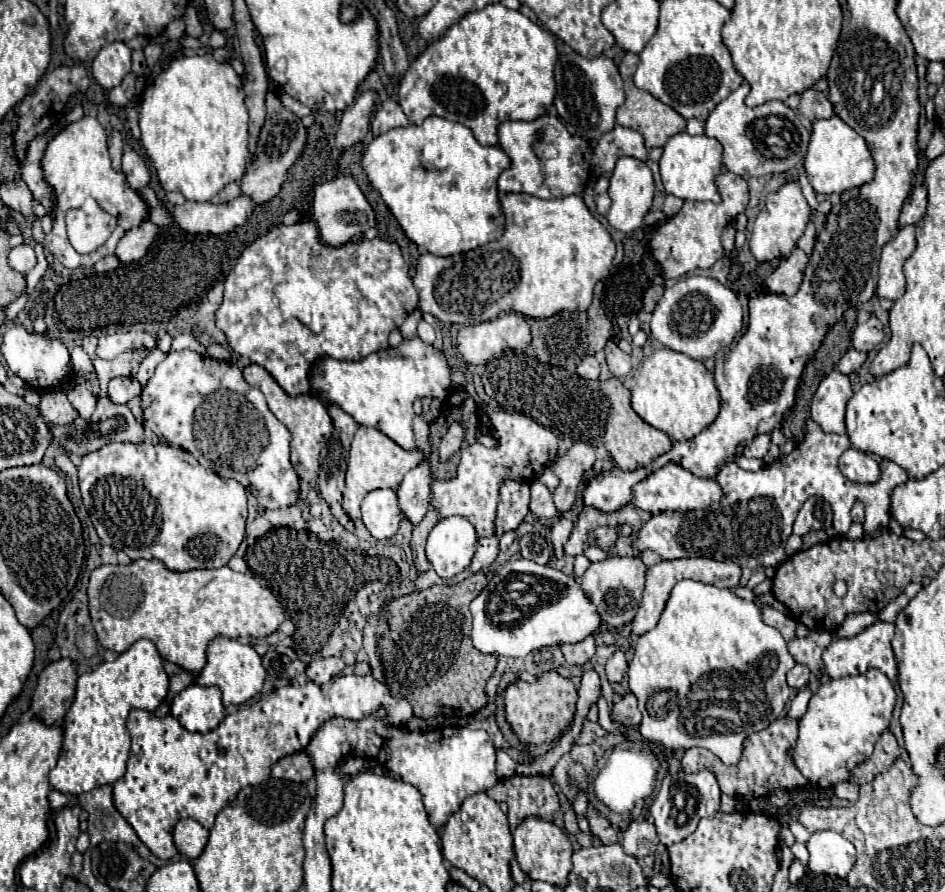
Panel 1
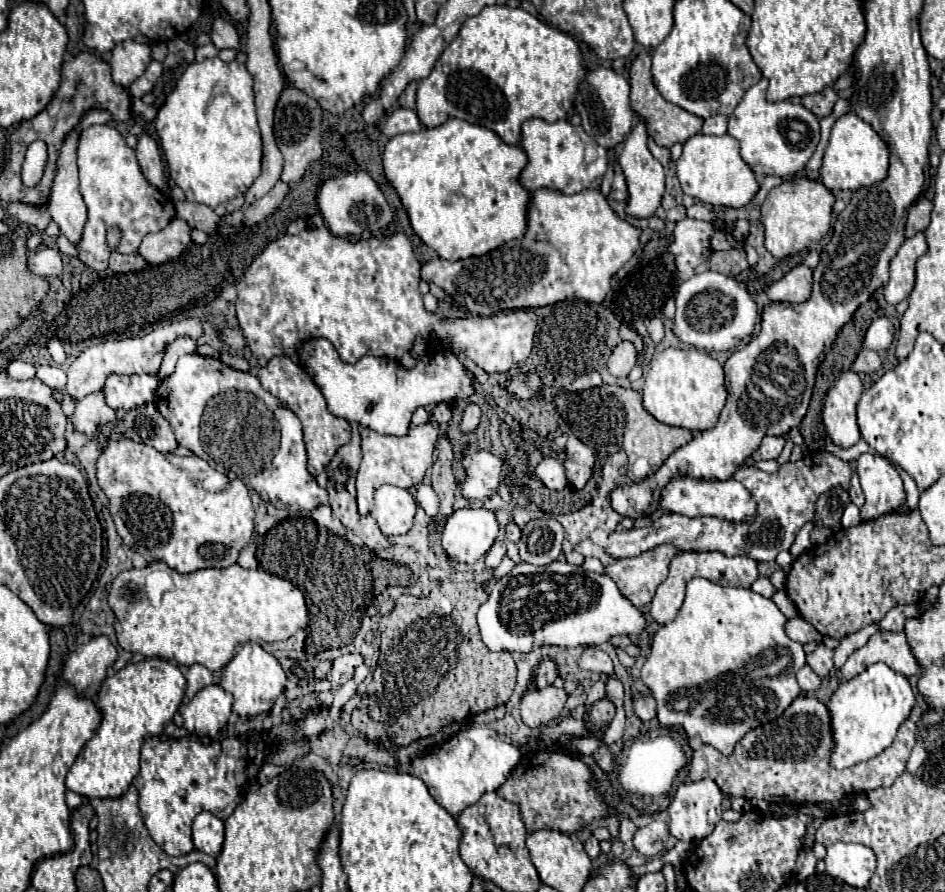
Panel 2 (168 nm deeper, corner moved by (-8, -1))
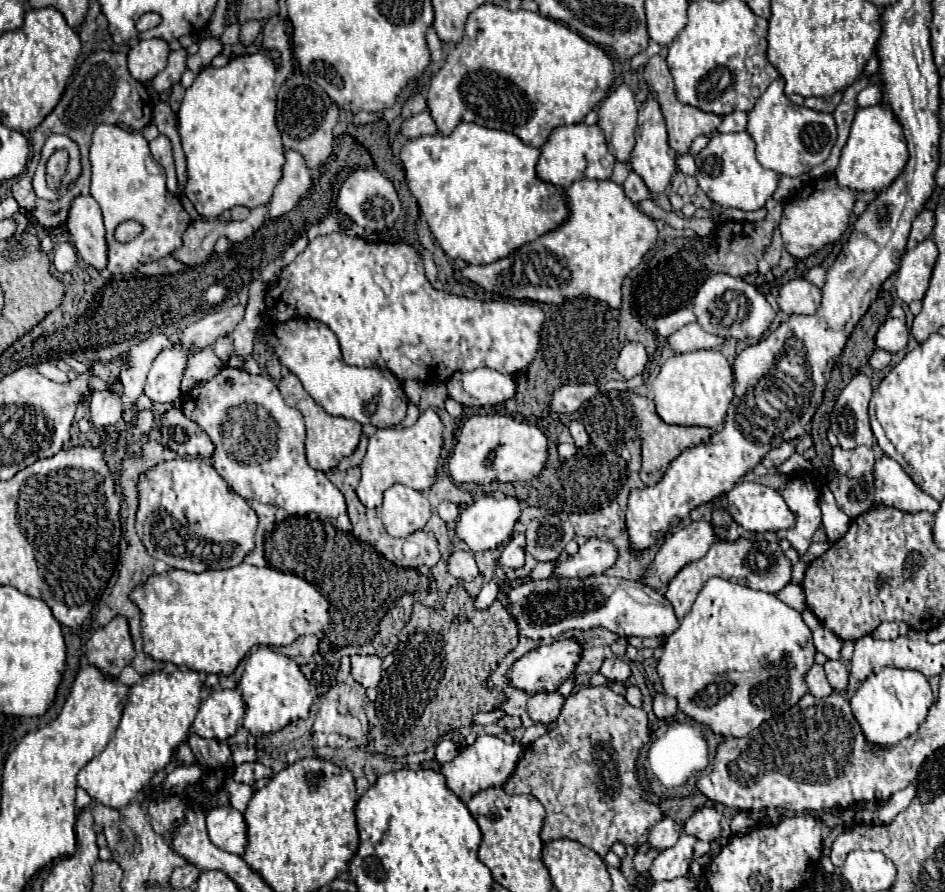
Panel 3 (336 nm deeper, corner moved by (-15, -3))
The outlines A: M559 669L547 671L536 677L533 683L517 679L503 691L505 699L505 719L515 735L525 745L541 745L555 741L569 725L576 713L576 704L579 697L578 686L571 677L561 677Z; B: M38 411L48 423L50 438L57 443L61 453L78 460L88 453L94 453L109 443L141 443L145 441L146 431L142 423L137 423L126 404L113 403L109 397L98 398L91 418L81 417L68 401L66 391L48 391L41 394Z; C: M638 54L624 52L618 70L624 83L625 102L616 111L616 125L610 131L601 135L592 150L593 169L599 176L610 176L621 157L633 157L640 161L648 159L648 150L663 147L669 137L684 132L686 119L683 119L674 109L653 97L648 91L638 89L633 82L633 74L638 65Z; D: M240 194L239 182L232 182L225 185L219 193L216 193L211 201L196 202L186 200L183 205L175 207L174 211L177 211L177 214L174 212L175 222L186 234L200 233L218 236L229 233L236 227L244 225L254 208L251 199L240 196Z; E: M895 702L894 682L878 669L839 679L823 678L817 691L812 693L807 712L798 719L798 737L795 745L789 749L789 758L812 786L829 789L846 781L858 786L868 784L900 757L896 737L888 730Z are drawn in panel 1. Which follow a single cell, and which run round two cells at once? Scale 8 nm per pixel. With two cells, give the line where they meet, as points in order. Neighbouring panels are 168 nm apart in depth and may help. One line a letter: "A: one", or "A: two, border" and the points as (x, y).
A: one
B: two, border (77, 413), (71, 423), (51, 423), (49, 425)
C: two, border (616, 124), (634, 128), (643, 137), (643, 144), (647, 150)
D: two, border (239, 196), (237, 195), (221, 203), (211, 201)
E: two, border (887, 730), (874, 743), (872, 753), (852, 771), (850, 780)

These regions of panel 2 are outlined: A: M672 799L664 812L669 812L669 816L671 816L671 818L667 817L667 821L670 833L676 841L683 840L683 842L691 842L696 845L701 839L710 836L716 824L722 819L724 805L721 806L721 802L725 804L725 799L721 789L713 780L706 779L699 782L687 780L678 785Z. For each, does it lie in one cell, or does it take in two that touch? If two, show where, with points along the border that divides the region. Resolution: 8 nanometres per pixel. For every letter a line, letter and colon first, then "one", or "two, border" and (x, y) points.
A: one

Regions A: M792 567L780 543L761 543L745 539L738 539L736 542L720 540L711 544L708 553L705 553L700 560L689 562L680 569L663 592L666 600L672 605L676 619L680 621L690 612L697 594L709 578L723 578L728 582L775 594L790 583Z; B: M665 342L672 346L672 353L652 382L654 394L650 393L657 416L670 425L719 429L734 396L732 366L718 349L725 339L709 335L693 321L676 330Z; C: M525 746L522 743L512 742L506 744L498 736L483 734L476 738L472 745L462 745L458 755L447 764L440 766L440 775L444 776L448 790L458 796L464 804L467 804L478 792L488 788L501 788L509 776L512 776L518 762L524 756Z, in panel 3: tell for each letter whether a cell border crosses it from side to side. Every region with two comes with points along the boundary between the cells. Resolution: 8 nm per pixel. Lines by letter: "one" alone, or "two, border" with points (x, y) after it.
A: one
B: two, border (717, 348), (701, 348), (672, 353)
C: one

